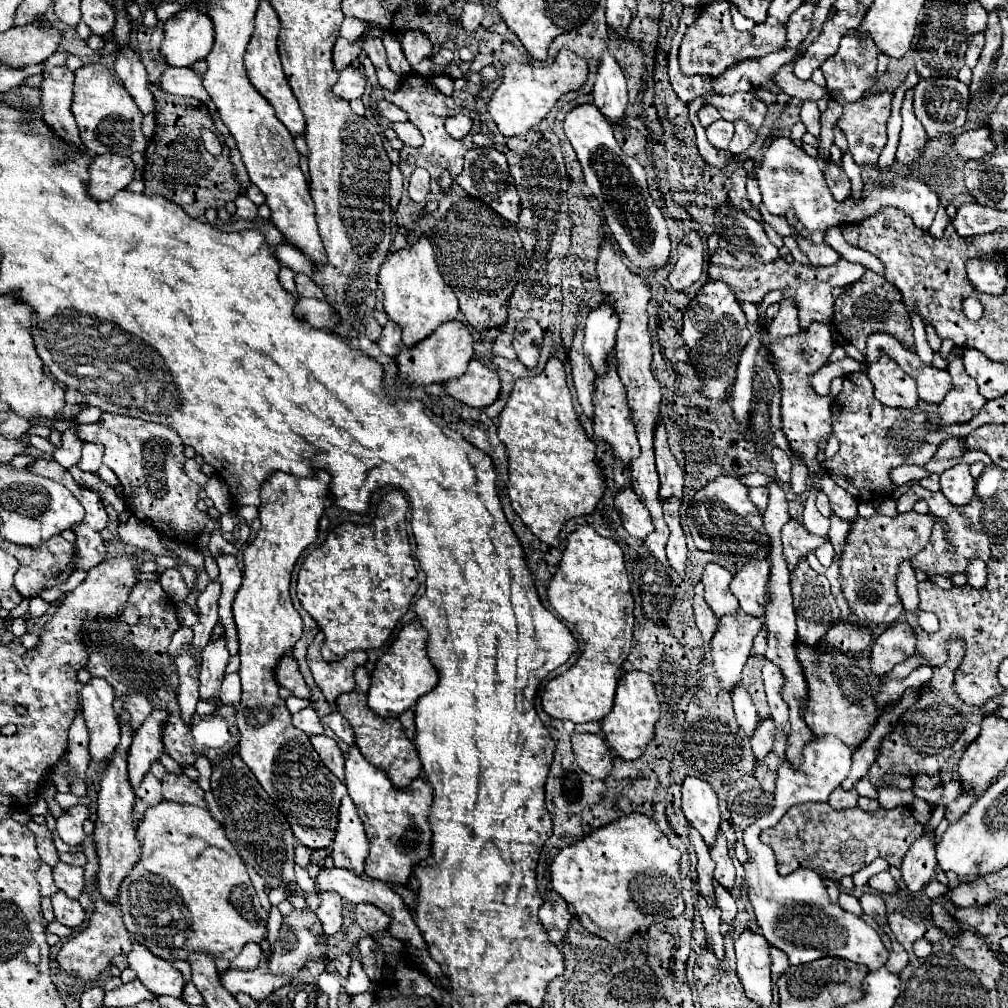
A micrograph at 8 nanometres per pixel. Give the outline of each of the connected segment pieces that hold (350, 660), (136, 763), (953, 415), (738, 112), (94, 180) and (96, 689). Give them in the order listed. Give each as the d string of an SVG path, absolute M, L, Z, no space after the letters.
M317 632L317 636L313 638L313 642L309 644L307 650L307 664L311 668L311 674L317 682L317 686L321 688L321 692L325 694L327 702L331 706L335 706L335 700L339 694L351 692L351 688L355 688L355 678L353 678L353 670L357 666L363 666L367 662L367 652L365 650L353 650L349 652L345 658L341 660L333 660L333 662L325 662L321 658L319 646L321 646L321 634Z
M163 708L153 710L147 716L147 720L139 726L139 730L135 732L135 740L131 744L131 752L127 758L133 788L139 786L139 780L143 778L143 774L165 752L163 728L165 728L167 720L169 720L169 710L163 710Z
M953 346L951 352L955 356L949 360L949 374L953 378L953 388L947 392L945 400L939 404L939 428L947 428L951 424L965 424L975 418L975 414L985 406L985 398L979 394L975 380L963 368L961 348Z
M735 92L735 94L709 94L707 96L707 104L713 104L721 116L729 122L743 118L747 120L755 130L759 130L765 114L767 114L767 106L765 102L761 102L753 92Z
M103 154L95 156L89 166L89 196L109 200L133 180L135 164L129 156Z
M91 678L81 686L81 708L91 734L91 760L107 762L119 744L119 722L113 710L115 690L103 678Z

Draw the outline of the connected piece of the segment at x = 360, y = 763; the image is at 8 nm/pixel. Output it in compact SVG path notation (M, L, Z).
M351 746L345 760L345 786L357 806L359 818L369 838L369 856L365 860L365 874L393 884L407 884L415 860L411 854L431 854L431 826L427 822L433 802L433 790L427 780L415 778L409 788L395 788L387 774L363 758L357 746Z

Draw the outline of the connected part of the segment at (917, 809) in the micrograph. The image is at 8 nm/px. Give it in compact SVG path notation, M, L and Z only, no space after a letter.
M915 798L913 804L911 804L911 810L913 814L919 818L921 824L925 824L929 820L929 802L923 800L923 798Z

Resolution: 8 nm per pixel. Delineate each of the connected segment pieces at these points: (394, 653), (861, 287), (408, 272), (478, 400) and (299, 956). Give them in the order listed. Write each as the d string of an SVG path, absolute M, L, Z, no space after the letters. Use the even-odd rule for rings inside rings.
M411 622L401 628L397 640L391 648L377 660L375 670L371 674L371 688L369 688L369 706L379 716L397 718L405 710L415 706L415 700L433 690L437 684L439 674L435 672L429 656L427 656L427 630L419 622Z
M867 270L859 282L849 286L841 296L835 298L835 314L833 314L831 324L861 354L865 354L865 342L873 332L887 332L887 334L895 336L907 348L911 348L915 344L911 320L909 320L907 308L903 304L903 298L899 296L899 290L871 270Z
M419 236L419 240L411 248L397 250L387 256L379 272L379 288L385 294L385 314L389 316L389 320L401 326L401 338L405 346L417 344L427 334L435 332L443 322L455 320L459 312L457 296L451 288L447 288L443 276L439 274L435 252L427 236Z
M471 360L467 372L461 378L445 382L443 388L449 396L467 406L485 408L493 404L499 396L499 376L487 370L481 362Z
M293 910L283 918L279 940L269 958L269 970L273 974L295 974L307 960L323 960L325 946L317 944L319 934L323 934L323 930L317 916L309 910Z

